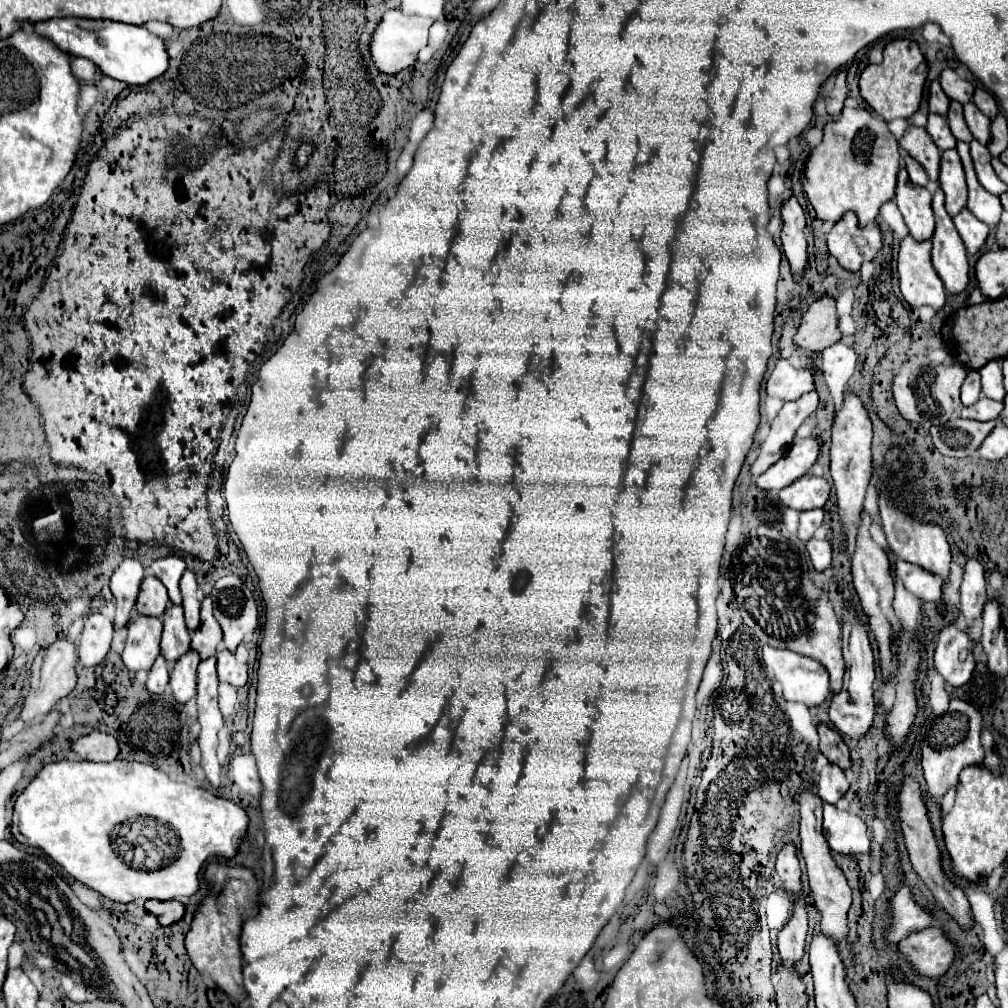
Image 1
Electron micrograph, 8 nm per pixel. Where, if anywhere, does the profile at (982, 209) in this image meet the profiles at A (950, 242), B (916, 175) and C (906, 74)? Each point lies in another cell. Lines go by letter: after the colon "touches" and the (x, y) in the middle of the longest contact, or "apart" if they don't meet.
A: apart
B: apart
C: apart

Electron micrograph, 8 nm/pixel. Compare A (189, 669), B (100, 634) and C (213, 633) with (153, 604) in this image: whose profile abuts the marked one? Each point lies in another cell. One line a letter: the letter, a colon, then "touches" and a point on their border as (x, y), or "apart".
A: apart
B: apart
C: apart

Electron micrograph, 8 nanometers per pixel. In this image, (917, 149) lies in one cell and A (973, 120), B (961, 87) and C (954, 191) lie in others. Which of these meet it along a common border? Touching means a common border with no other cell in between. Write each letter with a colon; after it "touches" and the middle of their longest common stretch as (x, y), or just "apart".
A: apart
B: apart
C: touches (939, 167)

